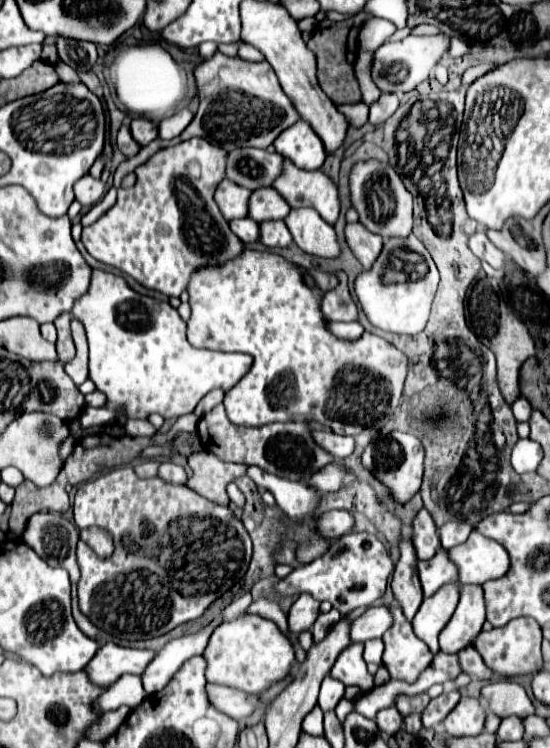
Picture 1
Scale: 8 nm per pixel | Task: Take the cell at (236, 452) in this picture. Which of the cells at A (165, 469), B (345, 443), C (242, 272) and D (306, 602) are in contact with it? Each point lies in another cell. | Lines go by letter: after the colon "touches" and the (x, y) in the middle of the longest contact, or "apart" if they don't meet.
A: apart
B: touches (322, 447)
C: touches (262, 424)
D: apart

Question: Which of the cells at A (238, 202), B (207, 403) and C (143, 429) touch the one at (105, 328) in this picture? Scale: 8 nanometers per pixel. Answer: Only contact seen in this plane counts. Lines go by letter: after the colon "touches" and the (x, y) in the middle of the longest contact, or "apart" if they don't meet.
A: apart
B: touches (207, 393)
C: touches (135, 418)

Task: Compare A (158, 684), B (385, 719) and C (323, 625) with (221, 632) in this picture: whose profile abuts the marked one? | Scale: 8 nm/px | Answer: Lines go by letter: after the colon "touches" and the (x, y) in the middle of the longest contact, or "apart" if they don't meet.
A: touches (210, 636)
B: apart
C: apart

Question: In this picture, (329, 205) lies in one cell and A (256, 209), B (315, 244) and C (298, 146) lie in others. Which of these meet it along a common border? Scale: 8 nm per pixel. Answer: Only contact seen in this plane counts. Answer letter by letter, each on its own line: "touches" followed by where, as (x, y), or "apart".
A: touches (281, 195)
B: touches (313, 210)
C: touches (300, 167)

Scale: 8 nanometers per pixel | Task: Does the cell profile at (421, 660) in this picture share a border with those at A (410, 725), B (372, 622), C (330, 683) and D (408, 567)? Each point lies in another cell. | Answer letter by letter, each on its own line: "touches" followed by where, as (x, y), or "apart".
A: apart
B: touches (392, 620)
C: apart
D: touches (402, 612)

